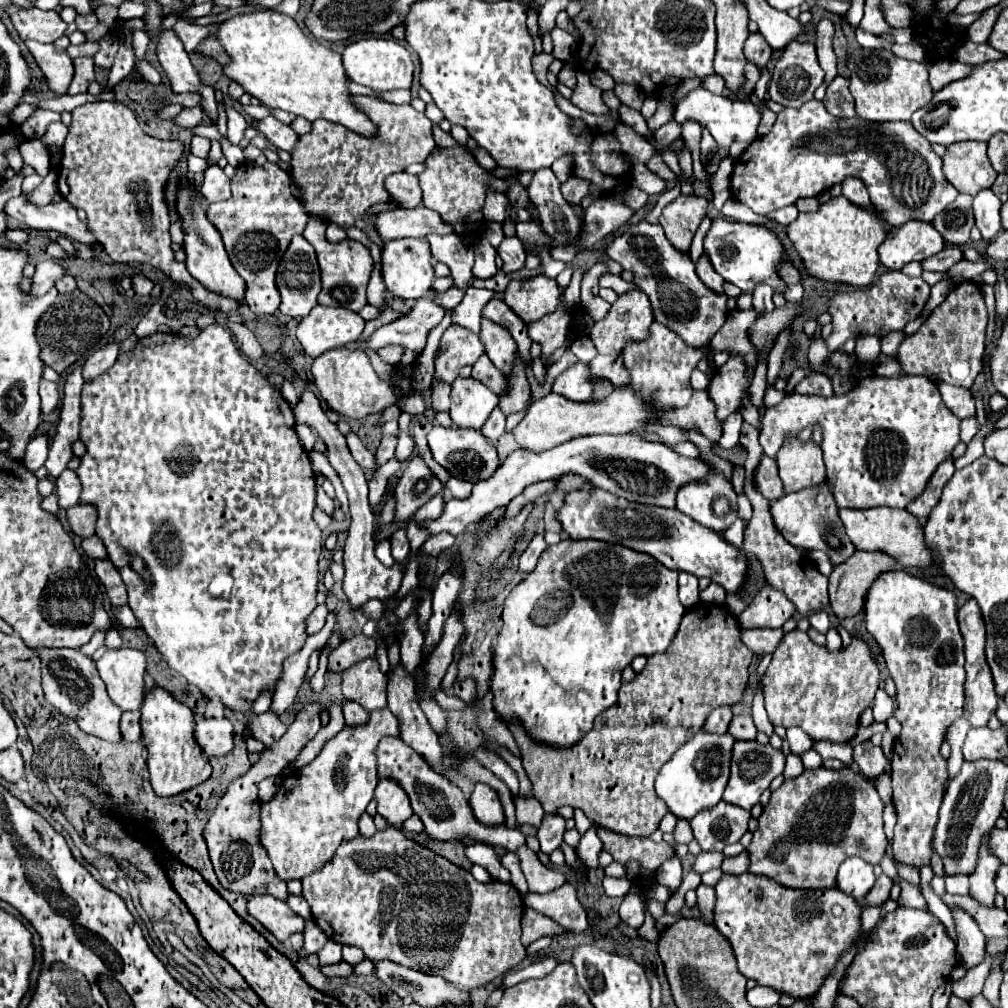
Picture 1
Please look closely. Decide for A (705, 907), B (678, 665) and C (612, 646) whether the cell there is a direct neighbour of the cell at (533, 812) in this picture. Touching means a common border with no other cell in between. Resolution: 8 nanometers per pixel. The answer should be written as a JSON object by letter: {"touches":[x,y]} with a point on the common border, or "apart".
{"A":"apart","B":{"touches":[538,803]},"C":"apart"}

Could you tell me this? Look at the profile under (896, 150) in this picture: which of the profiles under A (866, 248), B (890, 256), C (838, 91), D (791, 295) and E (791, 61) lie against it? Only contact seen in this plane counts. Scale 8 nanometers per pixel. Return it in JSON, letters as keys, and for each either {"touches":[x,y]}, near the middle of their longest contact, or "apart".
{"A":{"touches":[881,215]},"B":{"touches":[910,221]},"C":{"touches":[834,114]},"D":"apart","E":{"touches":[799,106]}}

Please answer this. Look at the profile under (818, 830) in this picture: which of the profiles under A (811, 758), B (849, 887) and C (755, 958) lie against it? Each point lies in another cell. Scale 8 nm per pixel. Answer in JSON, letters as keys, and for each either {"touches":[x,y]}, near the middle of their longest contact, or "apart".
{"A":{"touches":[813,769]},"B":{"touches":[845,859]},"C":{"touches":[789,886]}}

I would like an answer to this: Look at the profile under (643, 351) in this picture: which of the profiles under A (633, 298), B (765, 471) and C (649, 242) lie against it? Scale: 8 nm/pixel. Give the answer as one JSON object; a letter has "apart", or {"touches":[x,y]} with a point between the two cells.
{"A":{"touches":[636,340]},"B":"apart","C":{"touches":[679,337]}}

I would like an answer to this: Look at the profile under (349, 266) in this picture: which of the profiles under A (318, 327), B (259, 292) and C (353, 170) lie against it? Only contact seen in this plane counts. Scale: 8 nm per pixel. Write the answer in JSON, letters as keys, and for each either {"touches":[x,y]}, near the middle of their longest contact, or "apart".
{"A":{"touches":[338,306]},"B":{"touches":[305,225]},"C":{"touches":[318,219]}}

